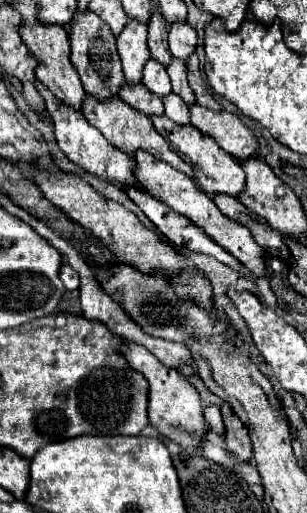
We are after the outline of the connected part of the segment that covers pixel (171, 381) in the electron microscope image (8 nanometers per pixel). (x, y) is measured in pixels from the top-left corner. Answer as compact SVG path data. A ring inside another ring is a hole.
M121 338L121 348L119 352L123 354L123 358L127 360L127 364L141 372L145 376L145 380L149 382L149 422L169 440L175 440L183 446L185 452L195 454L199 448L199 442L207 436L209 428L205 424L203 418L203 408L199 402L199 394L197 390L191 386L191 382L181 376L175 368L165 366L163 362L159 362L145 346L135 344L127 338Z

